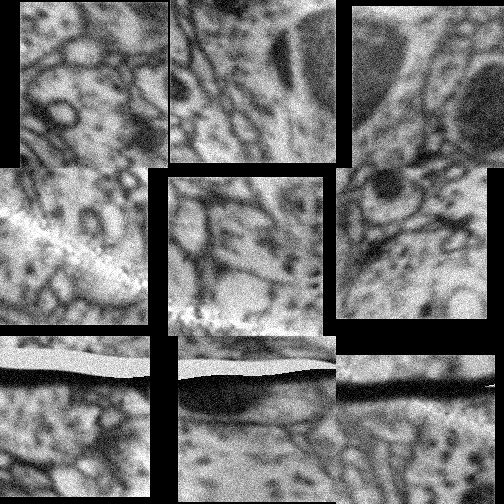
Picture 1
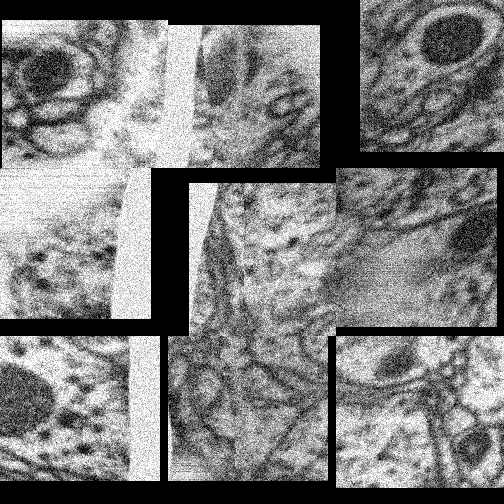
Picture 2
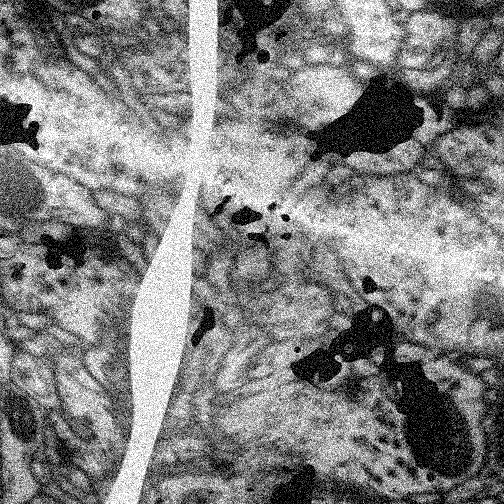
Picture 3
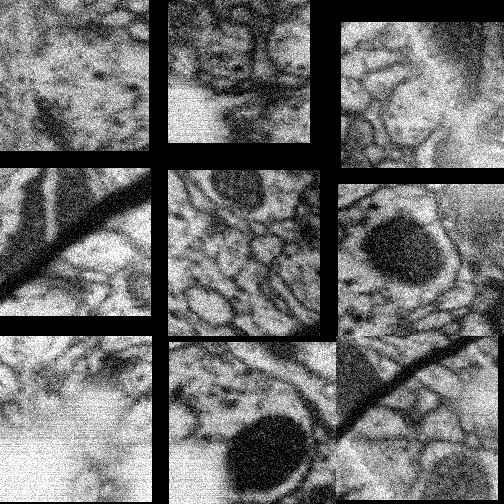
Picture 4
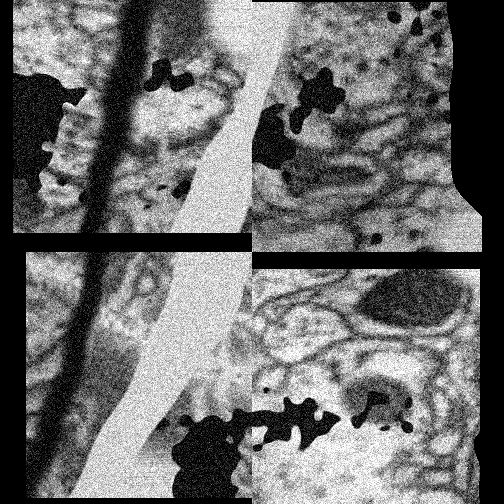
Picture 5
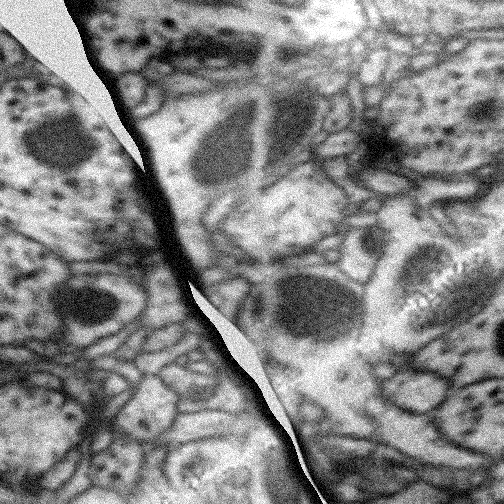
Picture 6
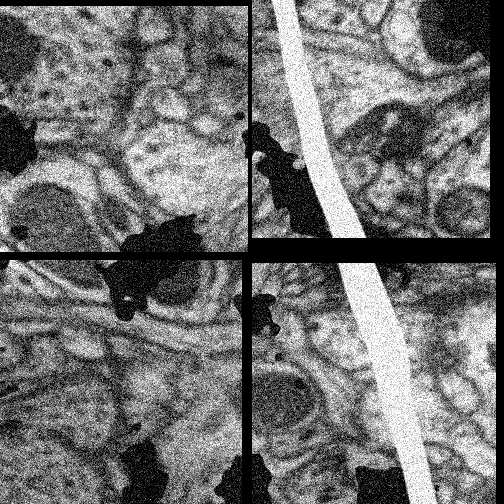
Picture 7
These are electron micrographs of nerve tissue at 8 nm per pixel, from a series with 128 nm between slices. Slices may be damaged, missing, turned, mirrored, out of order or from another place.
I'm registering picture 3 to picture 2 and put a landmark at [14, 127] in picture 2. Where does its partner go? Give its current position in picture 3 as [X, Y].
[458, 104]

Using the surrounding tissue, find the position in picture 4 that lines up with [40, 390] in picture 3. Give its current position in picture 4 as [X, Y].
[381, 98]

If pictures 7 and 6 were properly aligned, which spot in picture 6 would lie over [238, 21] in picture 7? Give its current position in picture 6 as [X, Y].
[300, 66]

